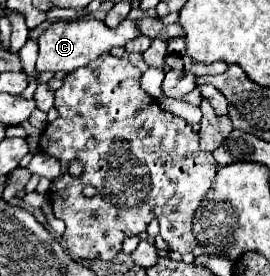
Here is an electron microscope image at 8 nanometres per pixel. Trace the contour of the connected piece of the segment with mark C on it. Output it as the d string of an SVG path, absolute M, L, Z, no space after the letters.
M58 20L48 26L48 30L38 38L38 62L36 70L50 70L50 72L72 72L80 66L88 66L100 54L110 52L116 46L124 46L126 42L138 38L142 32L134 20L122 20L120 26L108 28L102 20Z

